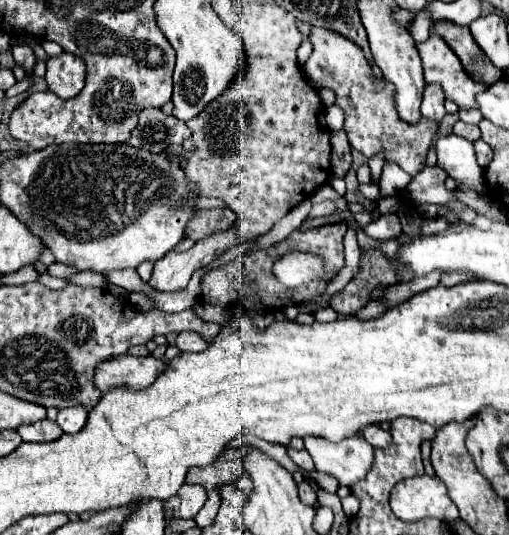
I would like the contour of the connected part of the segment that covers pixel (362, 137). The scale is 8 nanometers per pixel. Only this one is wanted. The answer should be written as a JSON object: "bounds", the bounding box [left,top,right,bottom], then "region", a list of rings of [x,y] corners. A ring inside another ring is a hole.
{"bounds":[303,26,437,177],"region":[[[313,26],[309,40],[313,44],[313,54],[303,64],[303,70],[317,86],[331,88],[337,94],[335,104],[345,110],[343,128],[349,136],[349,144],[367,158],[383,150],[387,160],[397,162],[411,177],[417,175],[425,166],[433,134],[437,132],[437,122],[427,118],[421,118],[417,124],[403,122],[395,110],[395,88],[389,82],[373,76],[363,52],[349,38]]]}

